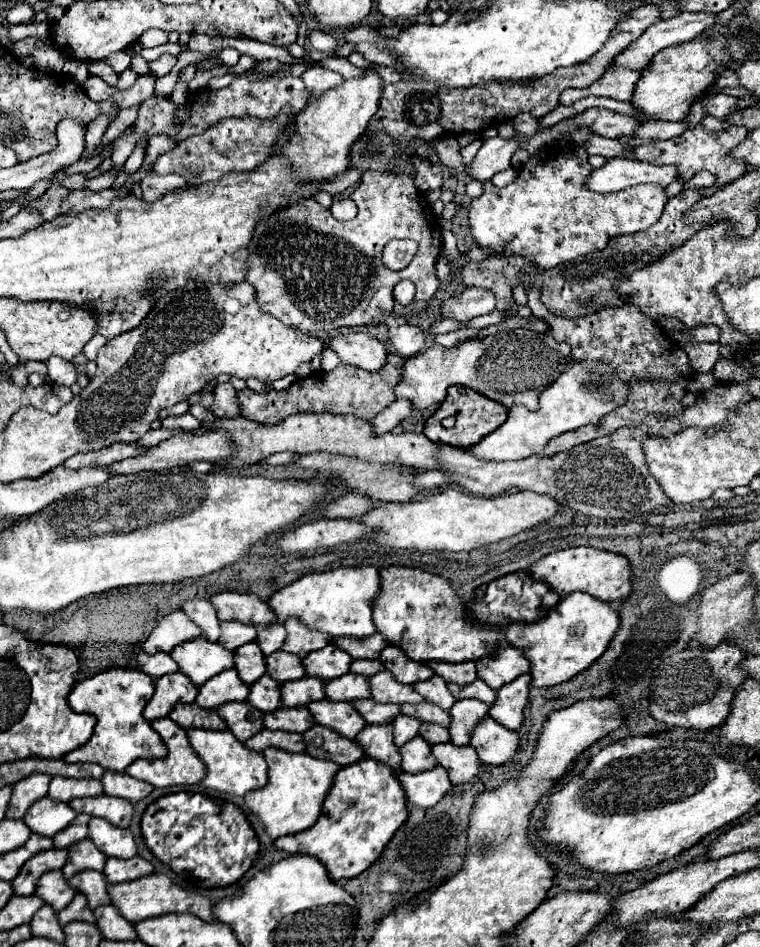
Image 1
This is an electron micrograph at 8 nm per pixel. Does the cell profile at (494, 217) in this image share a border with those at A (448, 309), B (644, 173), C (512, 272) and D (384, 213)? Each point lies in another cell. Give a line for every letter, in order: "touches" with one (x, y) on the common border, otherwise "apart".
A: apart
B: touches (618, 190)
C: touches (509, 255)
D: apart

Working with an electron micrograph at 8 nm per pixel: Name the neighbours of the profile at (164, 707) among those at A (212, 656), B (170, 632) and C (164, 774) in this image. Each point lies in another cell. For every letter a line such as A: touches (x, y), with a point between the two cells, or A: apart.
A: touches (188, 677)
B: apart
C: touches (159, 718)

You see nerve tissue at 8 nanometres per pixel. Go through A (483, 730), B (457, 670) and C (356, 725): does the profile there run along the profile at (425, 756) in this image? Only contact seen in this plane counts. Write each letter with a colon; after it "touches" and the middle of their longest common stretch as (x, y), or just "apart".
A: apart
B: apart
C: apart

